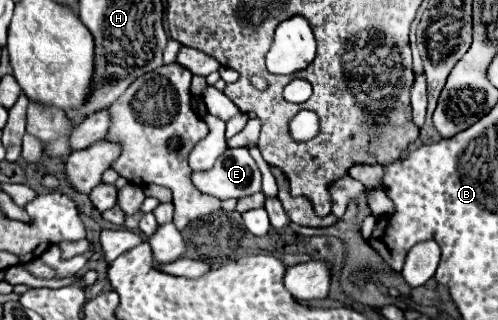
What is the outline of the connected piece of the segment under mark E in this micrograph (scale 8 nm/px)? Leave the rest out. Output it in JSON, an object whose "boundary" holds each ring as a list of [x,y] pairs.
{"boundary":[[[228,148],[214,168],[192,172],[192,182],[200,192],[220,200],[242,198],[262,190],[260,168],[246,148]]]}

